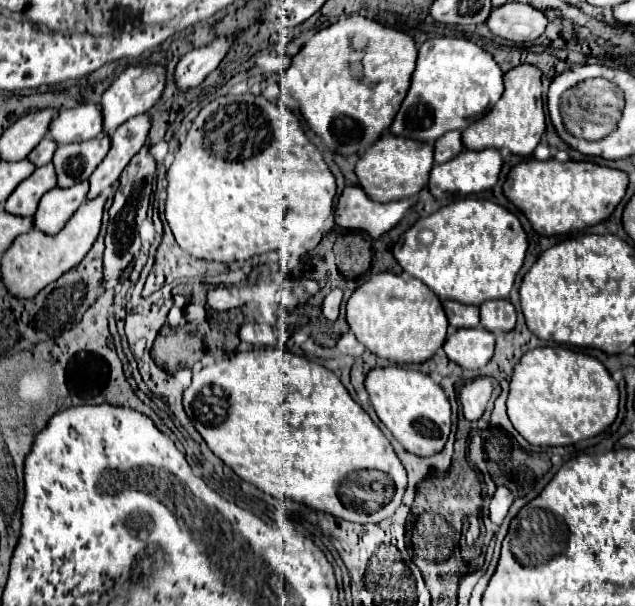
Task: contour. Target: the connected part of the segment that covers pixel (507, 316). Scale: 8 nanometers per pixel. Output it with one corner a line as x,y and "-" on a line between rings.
494,299
480,305
480,325
490,333
512,331
516,325
516,311
508,299

